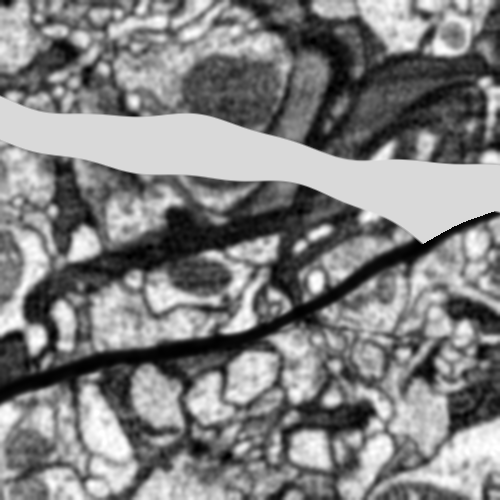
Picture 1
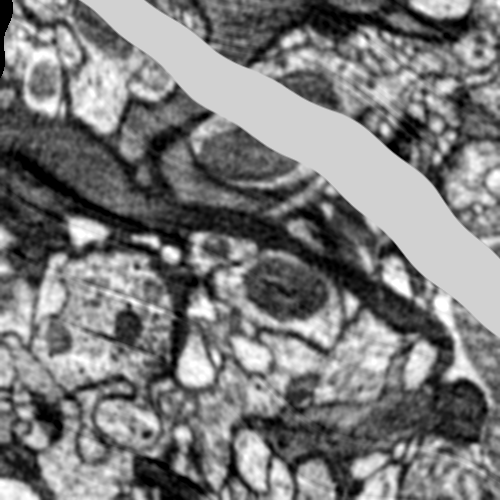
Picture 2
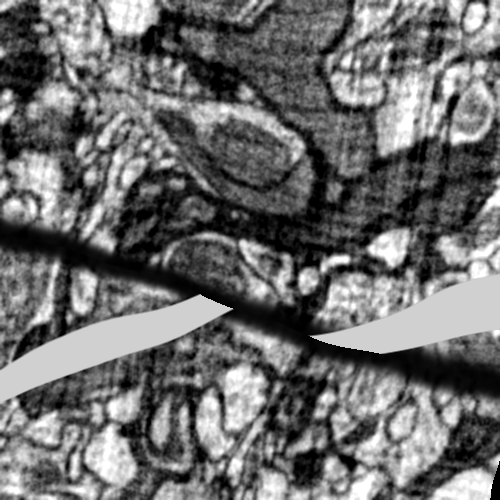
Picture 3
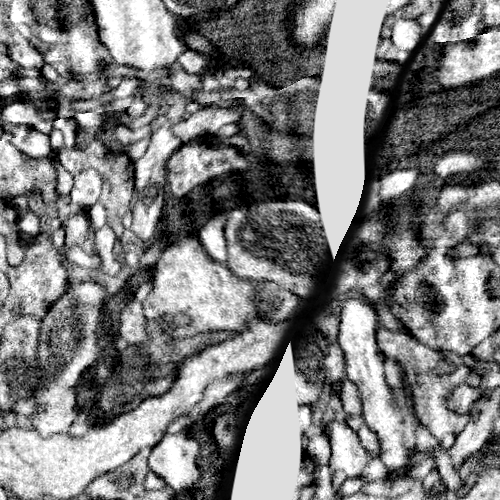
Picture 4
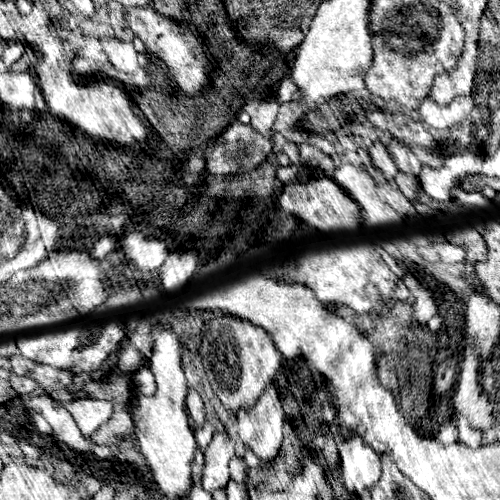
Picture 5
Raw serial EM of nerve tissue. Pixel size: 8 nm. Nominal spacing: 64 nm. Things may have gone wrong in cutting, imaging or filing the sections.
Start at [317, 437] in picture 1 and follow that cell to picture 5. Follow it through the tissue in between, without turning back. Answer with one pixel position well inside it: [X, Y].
[215, 473]

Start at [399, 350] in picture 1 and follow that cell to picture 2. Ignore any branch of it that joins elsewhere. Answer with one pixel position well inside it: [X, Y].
[68, 407]

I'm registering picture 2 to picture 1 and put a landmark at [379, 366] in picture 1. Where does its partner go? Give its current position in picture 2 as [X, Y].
[117, 426]

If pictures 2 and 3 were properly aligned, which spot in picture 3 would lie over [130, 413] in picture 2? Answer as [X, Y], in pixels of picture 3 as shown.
[377, 379]

